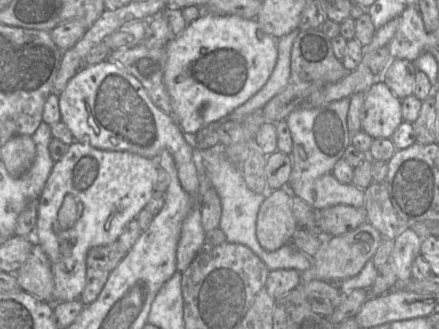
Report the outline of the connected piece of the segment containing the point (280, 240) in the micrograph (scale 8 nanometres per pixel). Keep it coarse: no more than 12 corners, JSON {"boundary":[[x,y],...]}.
{"boundary":[[265,194],[256,236],[266,251],[290,243],[299,227],[290,194]]}

